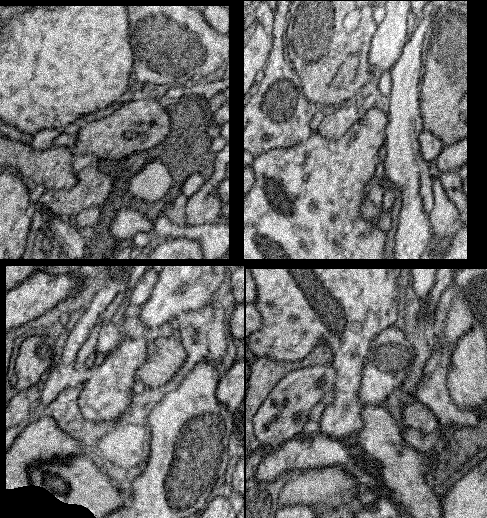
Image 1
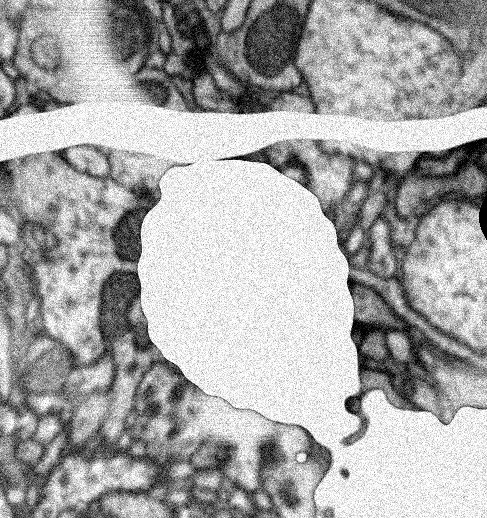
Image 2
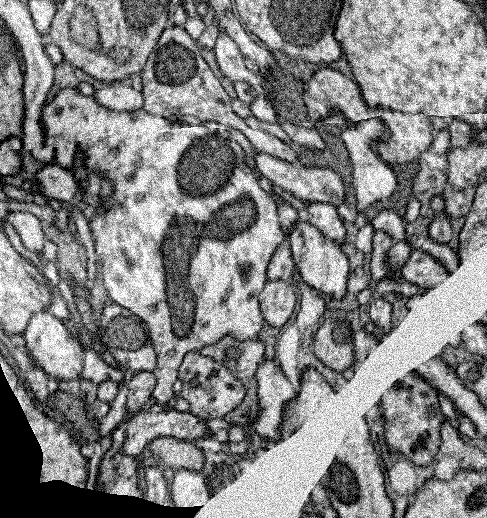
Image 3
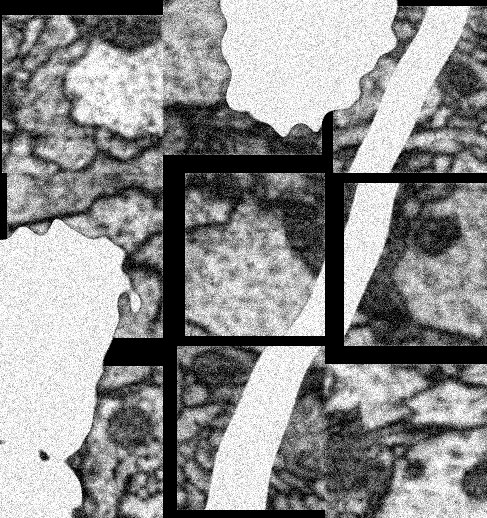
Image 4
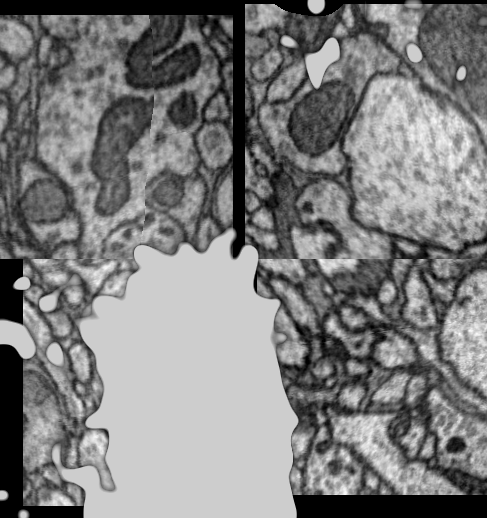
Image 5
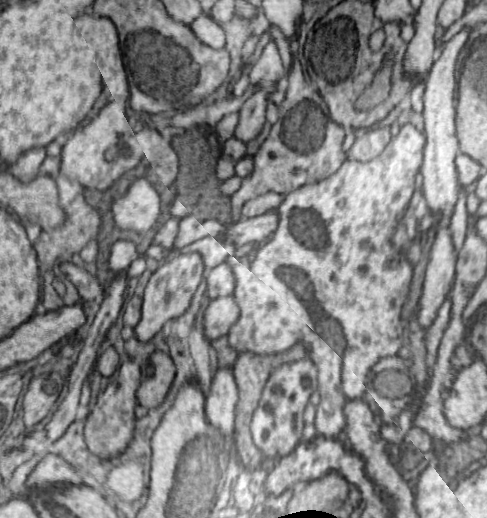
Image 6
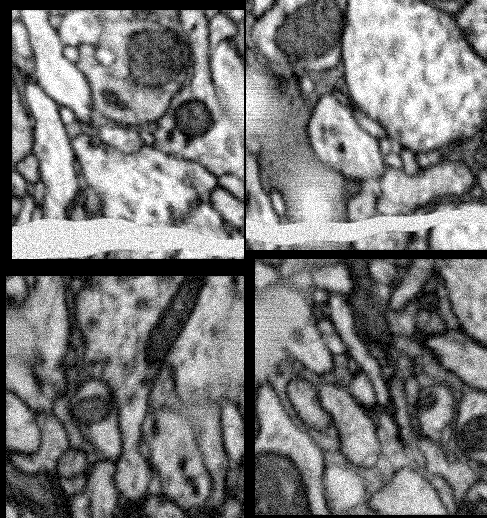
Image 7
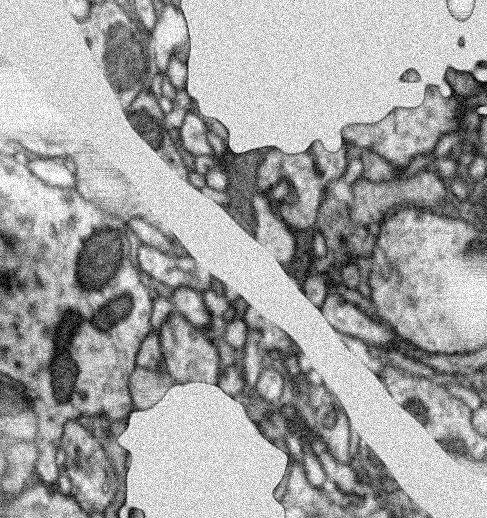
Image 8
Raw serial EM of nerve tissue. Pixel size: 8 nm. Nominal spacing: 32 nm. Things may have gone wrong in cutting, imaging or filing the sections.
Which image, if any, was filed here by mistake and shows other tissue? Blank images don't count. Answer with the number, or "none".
4

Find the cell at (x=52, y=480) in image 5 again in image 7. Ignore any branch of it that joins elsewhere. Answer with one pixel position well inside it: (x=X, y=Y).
(x=28, y=169)

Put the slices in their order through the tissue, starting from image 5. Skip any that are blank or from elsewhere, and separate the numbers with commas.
5, 2, 3, 8, 6, 1, 7

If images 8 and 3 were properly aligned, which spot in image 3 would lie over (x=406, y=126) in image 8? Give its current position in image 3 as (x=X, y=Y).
(x=455, y=88)

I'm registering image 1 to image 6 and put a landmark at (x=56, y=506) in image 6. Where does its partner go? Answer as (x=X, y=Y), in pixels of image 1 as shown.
(x=43, y=471)

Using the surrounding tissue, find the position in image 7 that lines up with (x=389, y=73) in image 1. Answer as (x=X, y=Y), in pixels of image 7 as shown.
(x=62, y=105)

